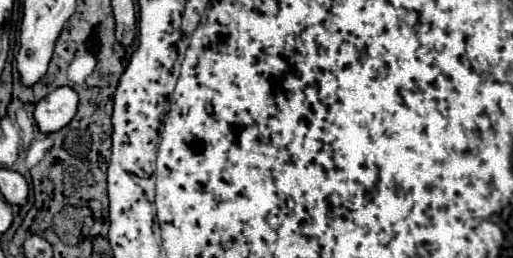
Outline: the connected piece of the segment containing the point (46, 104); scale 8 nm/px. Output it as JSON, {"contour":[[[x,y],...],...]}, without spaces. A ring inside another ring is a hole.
{"contour":[[[68,86],[56,88],[36,104],[34,120],[38,124],[38,130],[42,134],[58,132],[74,118],[76,106],[78,106],[78,94],[72,88]]]}

